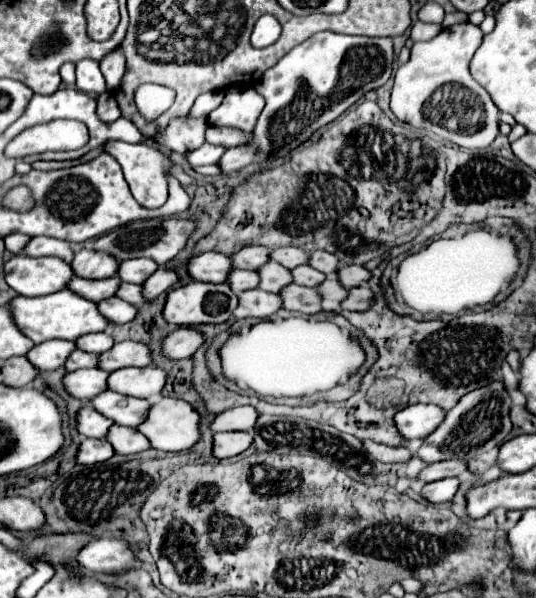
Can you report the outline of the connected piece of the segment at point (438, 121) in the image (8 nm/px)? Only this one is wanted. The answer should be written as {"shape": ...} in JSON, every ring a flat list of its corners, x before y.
{"shape":[[470,22,444,28,436,38,414,42,412,56,394,74,390,110,414,128,430,130,462,148,484,148,498,136,498,108,470,76,470,60,482,44,482,30]]}

